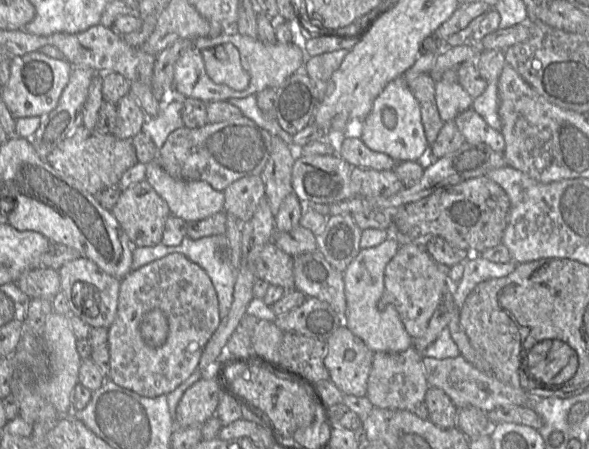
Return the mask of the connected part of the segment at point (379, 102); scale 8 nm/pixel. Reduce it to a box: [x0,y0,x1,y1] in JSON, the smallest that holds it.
[361,54,438,163]

